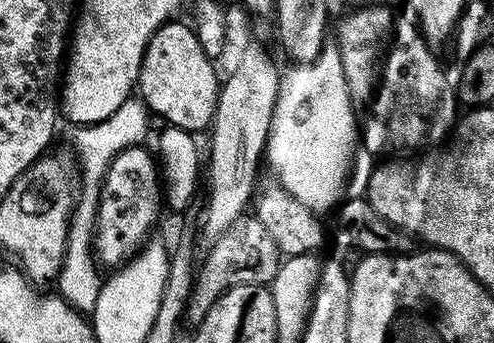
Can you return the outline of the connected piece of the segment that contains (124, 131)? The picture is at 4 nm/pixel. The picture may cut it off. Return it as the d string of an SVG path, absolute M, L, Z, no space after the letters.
M138 97L128 98L113 116L104 122L96 122L90 126L76 129L75 150L79 153L79 162L83 165L83 195L78 195L77 205L67 232L67 248L63 256L63 267L59 269L57 290L76 310L80 312L94 311L99 295L101 278L95 271L97 261L92 253L92 237L95 229L95 216L99 204L99 188L103 185L104 174L112 158L129 146L140 145L147 134L147 118L149 111Z

